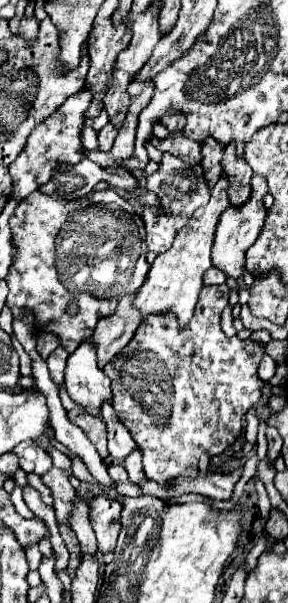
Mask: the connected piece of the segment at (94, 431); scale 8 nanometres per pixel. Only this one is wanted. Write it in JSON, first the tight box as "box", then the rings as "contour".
{"box":[60,387,108,459],"contour":[[[64,387],[60,389],[60,399],[64,403],[68,419],[74,425],[78,425],[88,435],[88,439],[96,445],[100,457],[106,459],[108,457],[108,449],[106,449],[106,423],[100,419],[100,415],[98,417],[90,417],[88,413],[82,413],[82,409],[78,409],[78,405],[74,405],[70,401],[70,397],[68,397],[68,393],[66,393]]]}

